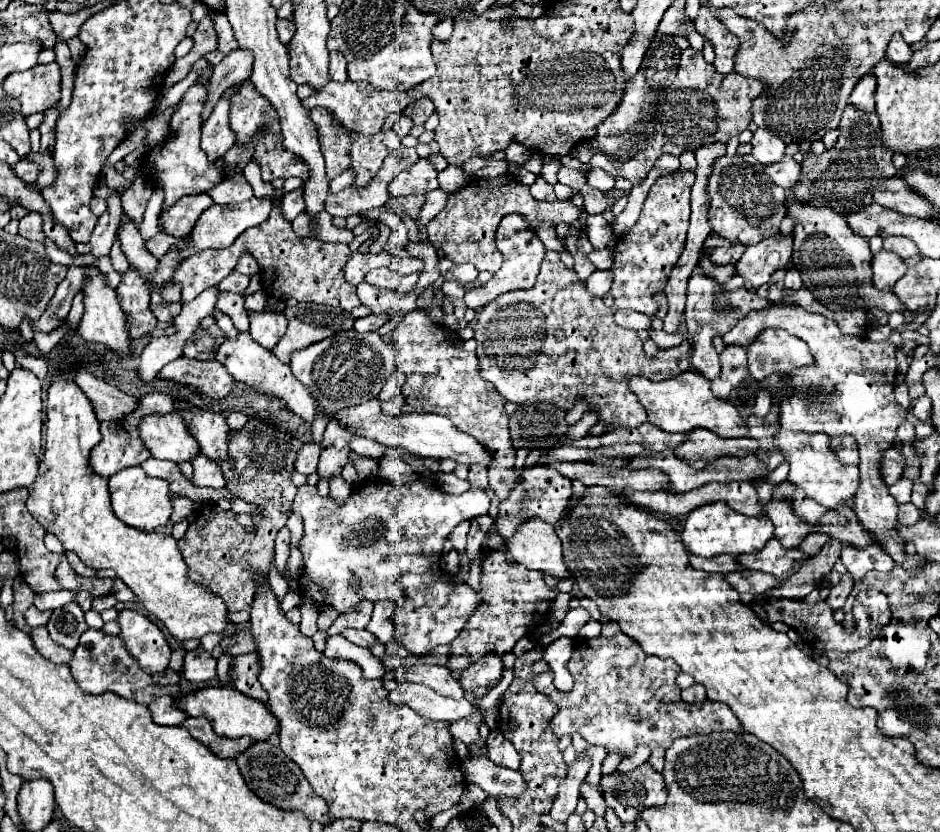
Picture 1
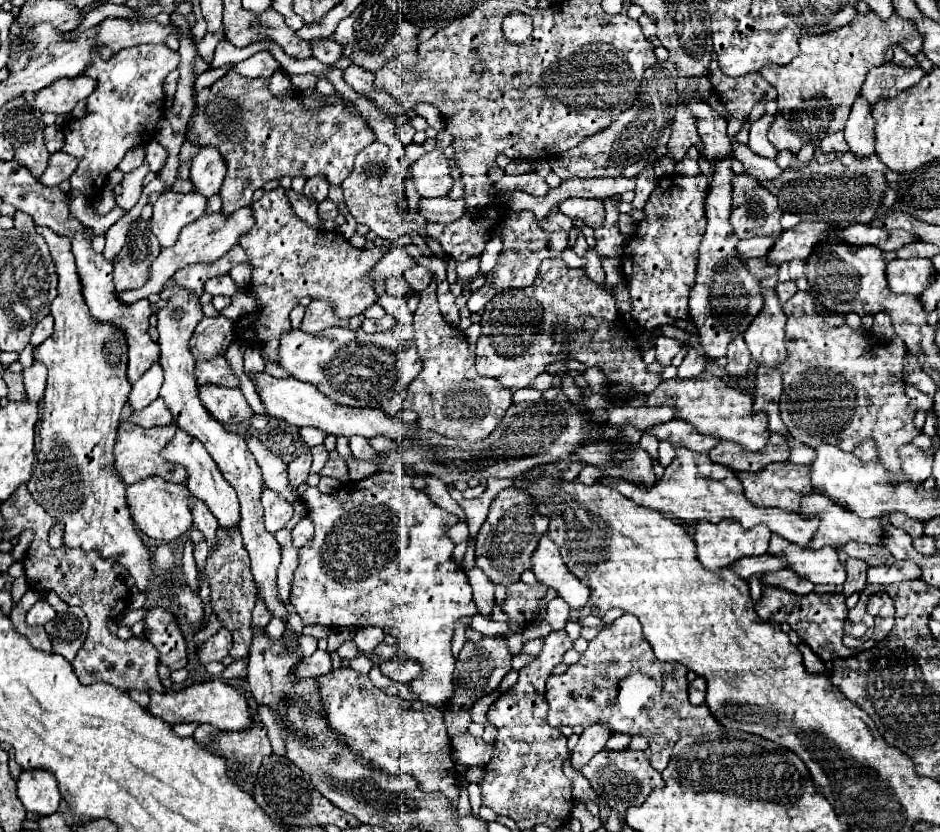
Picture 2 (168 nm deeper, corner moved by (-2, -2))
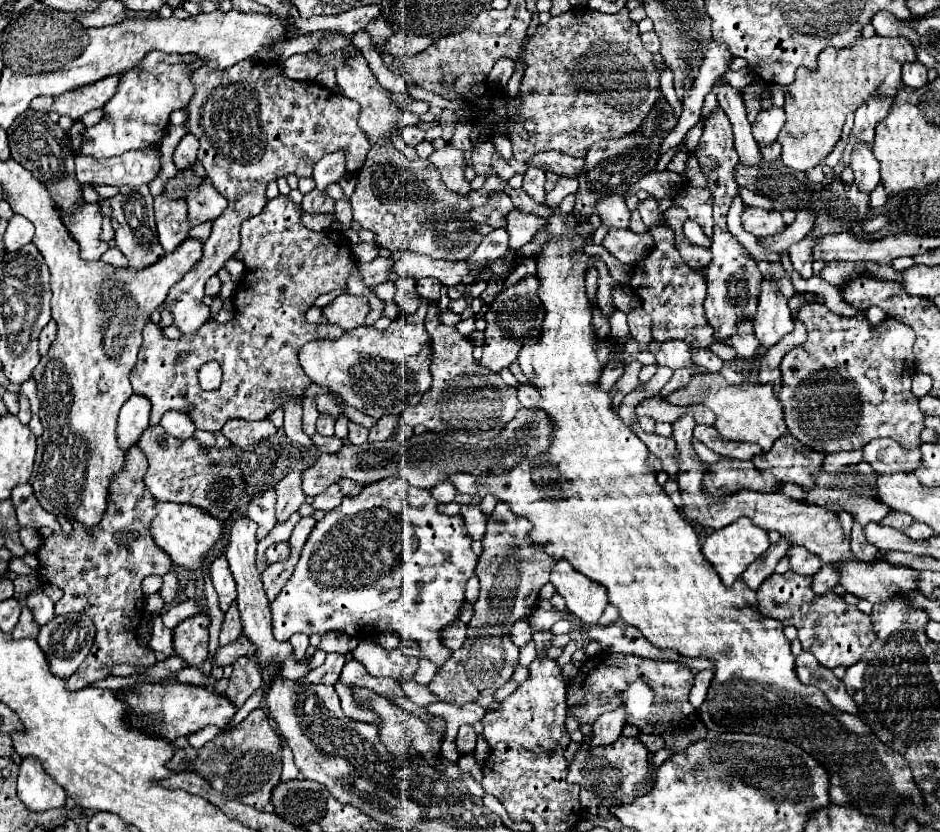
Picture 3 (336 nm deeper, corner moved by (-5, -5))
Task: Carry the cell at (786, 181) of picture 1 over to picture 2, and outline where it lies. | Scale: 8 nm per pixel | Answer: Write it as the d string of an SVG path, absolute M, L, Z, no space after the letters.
M732 138L732 152L734 152L734 158L742 162L744 170L748 174L752 174L754 178L760 178L760 180L772 180L772 178L778 178L778 174L782 172L774 160L768 160L768 158L762 158L758 154L754 154L748 146L736 142Z

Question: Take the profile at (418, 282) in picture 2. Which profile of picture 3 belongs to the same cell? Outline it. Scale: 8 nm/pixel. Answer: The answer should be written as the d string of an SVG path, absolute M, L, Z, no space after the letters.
M429 277L417 281L417 293L421 297L429 299L429 301L439 301L439 289L441 289L441 283L439 281L433 281Z

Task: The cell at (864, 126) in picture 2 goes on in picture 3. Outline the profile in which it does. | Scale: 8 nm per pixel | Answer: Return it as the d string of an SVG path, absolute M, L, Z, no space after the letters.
M857 145L857 149L853 149L851 169L855 173L855 181L857 181L859 189L873 191L877 187L879 165L877 165L877 159L873 157L871 145Z

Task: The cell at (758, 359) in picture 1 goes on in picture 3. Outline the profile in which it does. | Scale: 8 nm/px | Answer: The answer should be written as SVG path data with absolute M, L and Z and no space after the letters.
M763 281L761 285L753 329L755 329L755 337L765 349L773 347L787 333L793 331L793 317L791 317L787 299L769 281Z

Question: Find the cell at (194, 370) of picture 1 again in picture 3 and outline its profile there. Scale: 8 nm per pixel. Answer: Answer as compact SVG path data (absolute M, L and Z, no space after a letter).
M233 419L227 421L221 429L221 433L237 447L245 447L251 443L257 443L261 439L267 439L275 435L275 425L265 419L265 421L245 421L245 419Z

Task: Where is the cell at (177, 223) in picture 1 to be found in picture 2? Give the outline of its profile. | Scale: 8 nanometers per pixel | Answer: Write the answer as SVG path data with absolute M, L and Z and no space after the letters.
M166 190L158 196L152 214L152 232L160 240L162 248L174 246L180 230L204 214L206 202L206 198L194 192L178 194Z

